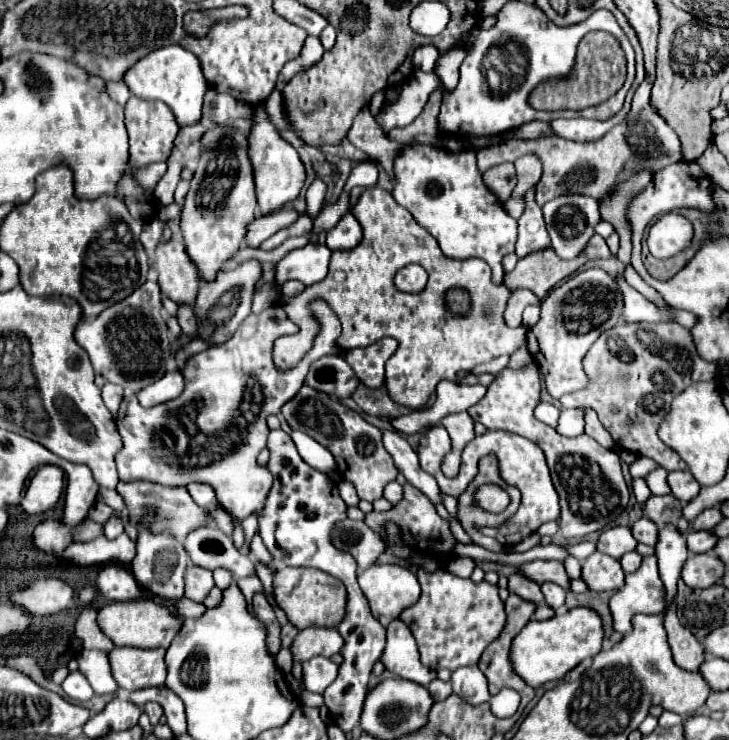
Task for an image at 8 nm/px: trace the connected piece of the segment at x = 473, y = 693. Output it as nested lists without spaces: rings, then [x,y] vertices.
[[[477,666],[457,668],[451,676],[451,684],[453,684],[453,692],[473,706],[483,704],[491,698],[487,692],[487,678]]]

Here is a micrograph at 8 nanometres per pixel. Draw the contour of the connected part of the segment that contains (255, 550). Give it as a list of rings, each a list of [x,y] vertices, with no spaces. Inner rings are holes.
[[[259,530],[255,532],[255,536],[253,536],[253,540],[251,540],[251,556],[253,556],[255,560],[271,566],[271,554],[267,552],[263,540],[259,540]]]

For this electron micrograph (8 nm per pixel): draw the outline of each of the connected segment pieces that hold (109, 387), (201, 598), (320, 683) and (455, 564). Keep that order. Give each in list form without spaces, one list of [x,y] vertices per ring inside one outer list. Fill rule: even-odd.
[[[105,384],[103,386],[103,402],[105,406],[115,414],[119,404],[123,400],[123,388],[119,388],[117,384]]]
[[[187,566],[185,572],[185,596],[197,604],[203,604],[215,586],[213,574],[199,566]]]
[[[315,656],[303,662],[303,684],[309,692],[323,694],[323,690],[335,680],[337,664],[325,656]]]
[[[453,557],[451,559],[446,565],[446,570],[454,572],[459,577],[469,578],[475,567],[473,559],[469,557]]]

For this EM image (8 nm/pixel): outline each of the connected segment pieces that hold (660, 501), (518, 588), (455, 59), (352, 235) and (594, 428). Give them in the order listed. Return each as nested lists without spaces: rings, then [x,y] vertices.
[[[651,496],[643,504],[643,514],[655,522],[657,526],[665,526],[667,522],[677,522],[681,518],[681,504],[675,496]]]
[[[519,574],[509,576],[509,592],[515,592],[515,596],[523,596],[523,600],[531,600],[531,604],[543,602],[541,588],[535,582],[531,582]]]
[[[473,30],[471,34],[467,34],[467,36],[463,38],[463,42],[461,42],[455,50],[447,52],[445,56],[441,56],[435,63],[433,71],[440,77],[443,86],[445,86],[449,92],[451,92],[451,88],[455,88],[455,84],[459,82],[459,66],[461,66],[461,62],[463,62],[463,58],[465,58],[465,54],[467,54],[467,50],[469,50],[469,46],[471,46],[475,34],[477,34],[477,30]]]
[[[353,214],[343,216],[343,220],[339,220],[339,224],[327,232],[325,242],[331,250],[349,250],[355,248],[361,242],[361,226],[355,220]]]
[[[589,410],[585,412],[585,434],[589,434],[591,438],[595,438],[605,448],[613,448],[611,434],[603,428],[603,424],[599,422],[599,418],[595,418],[595,412],[589,412]]]

